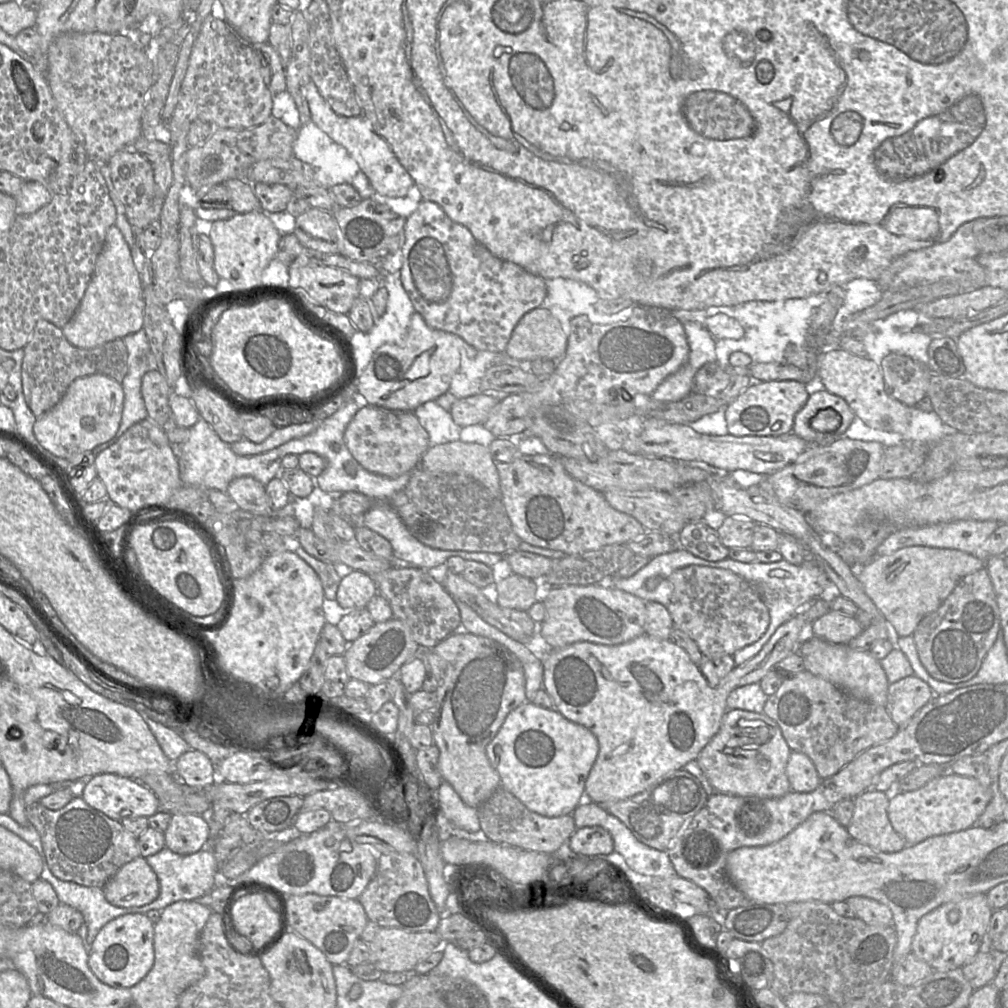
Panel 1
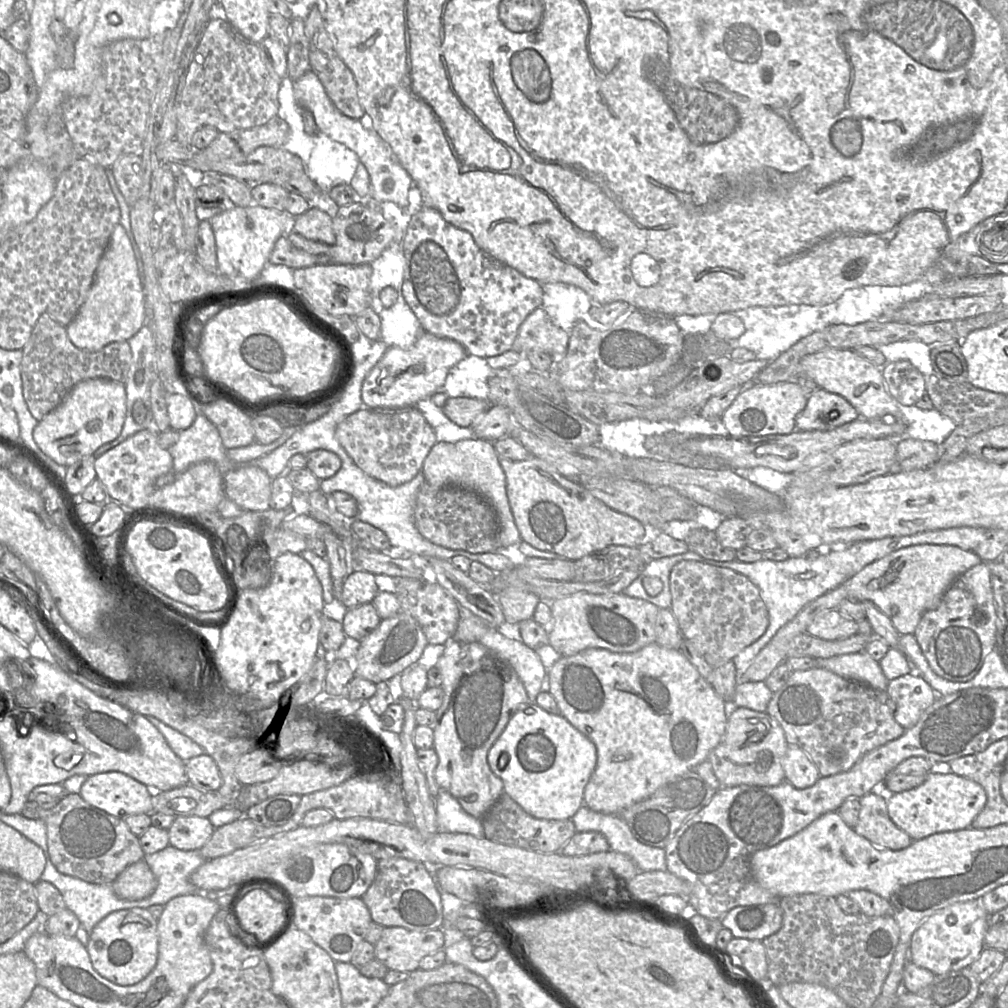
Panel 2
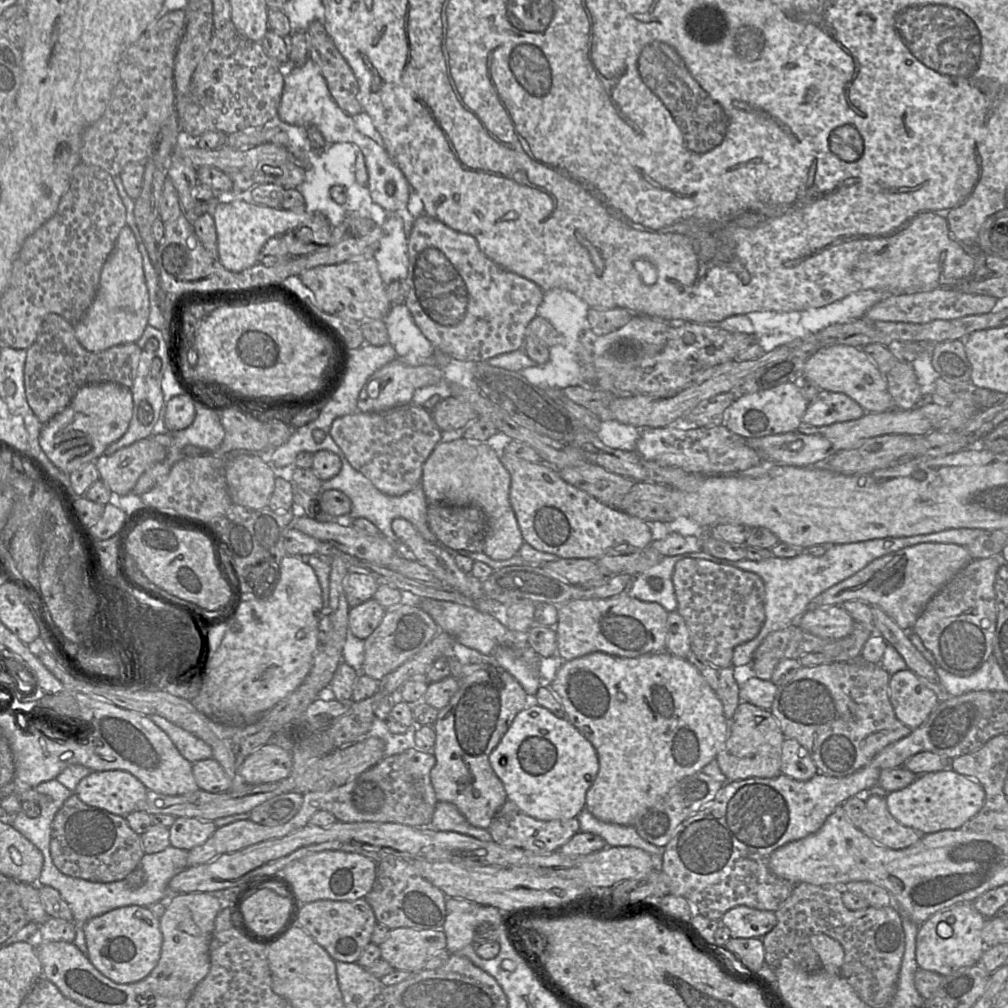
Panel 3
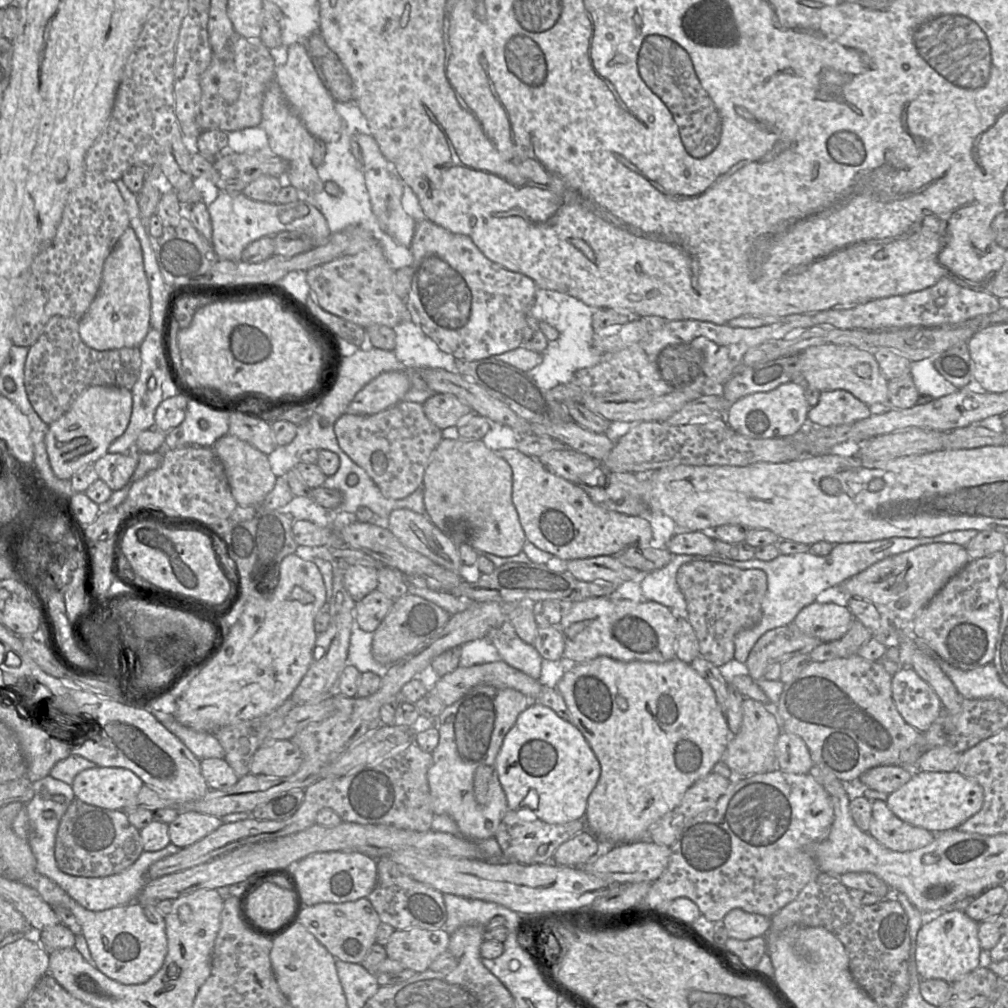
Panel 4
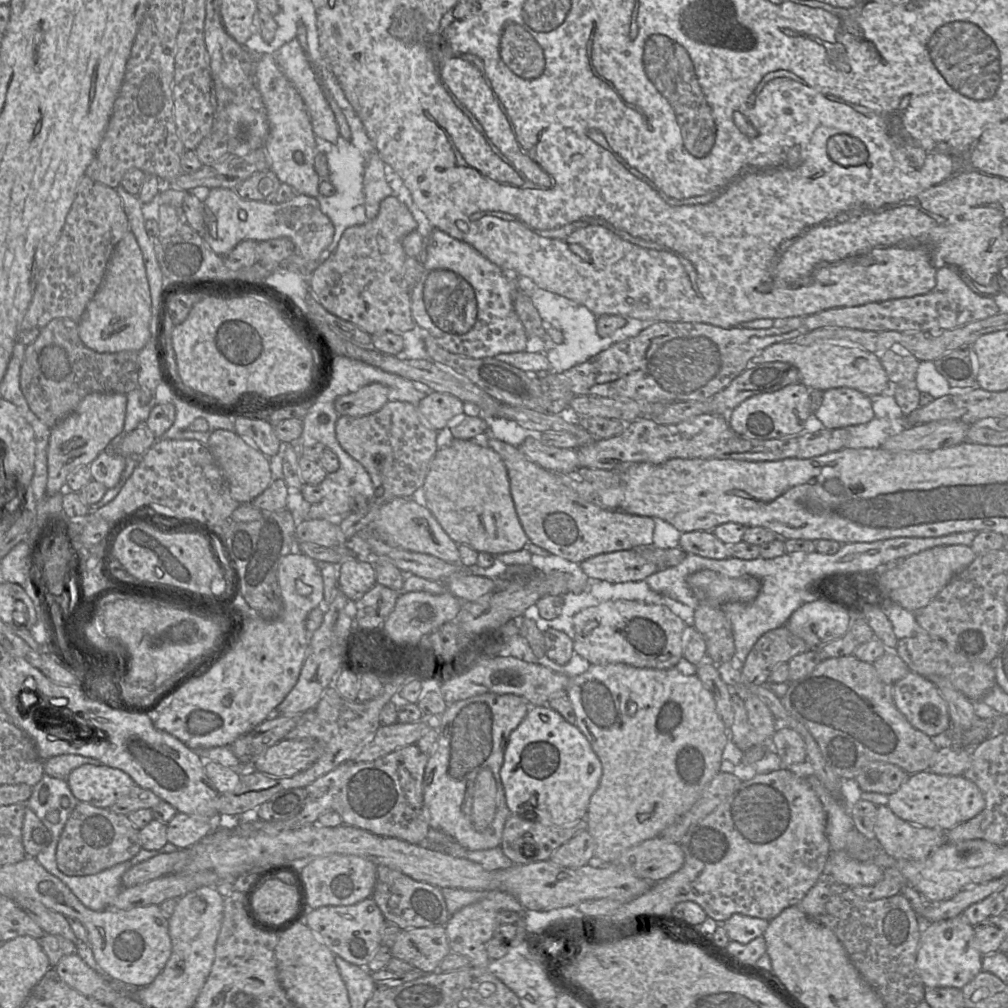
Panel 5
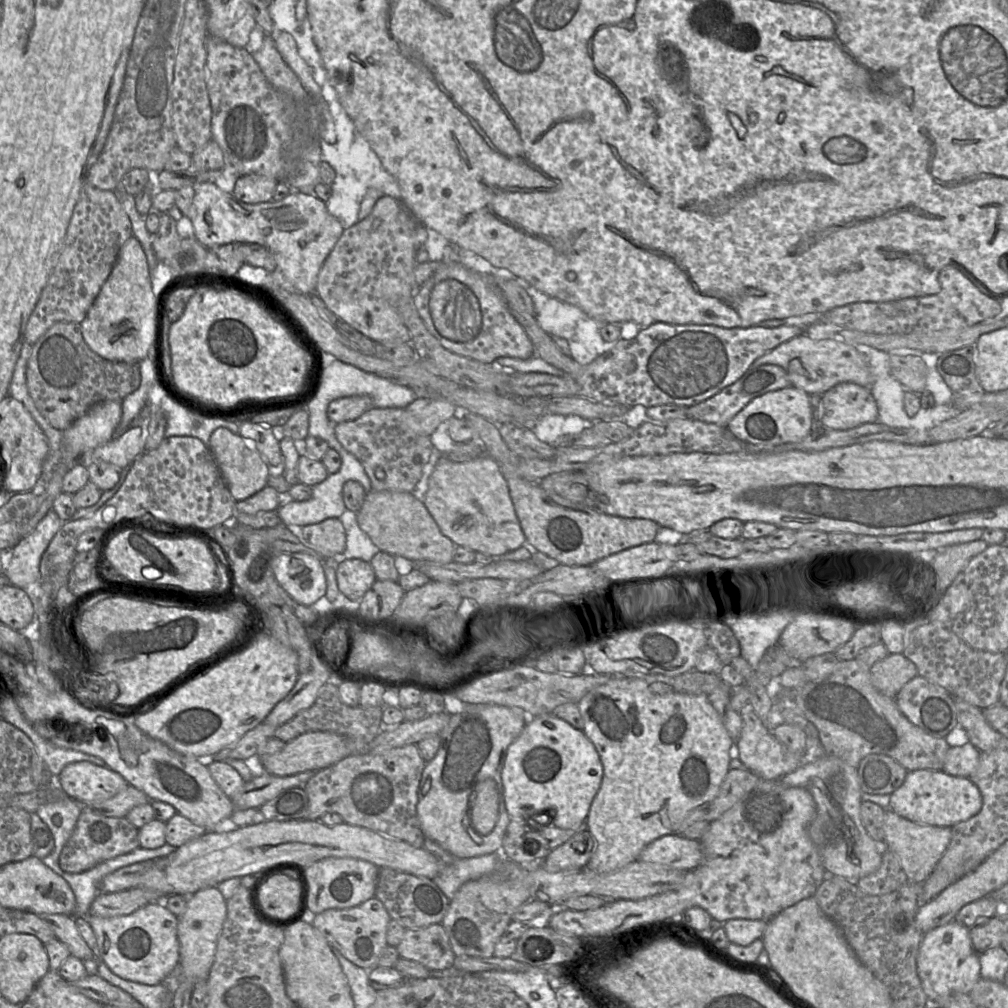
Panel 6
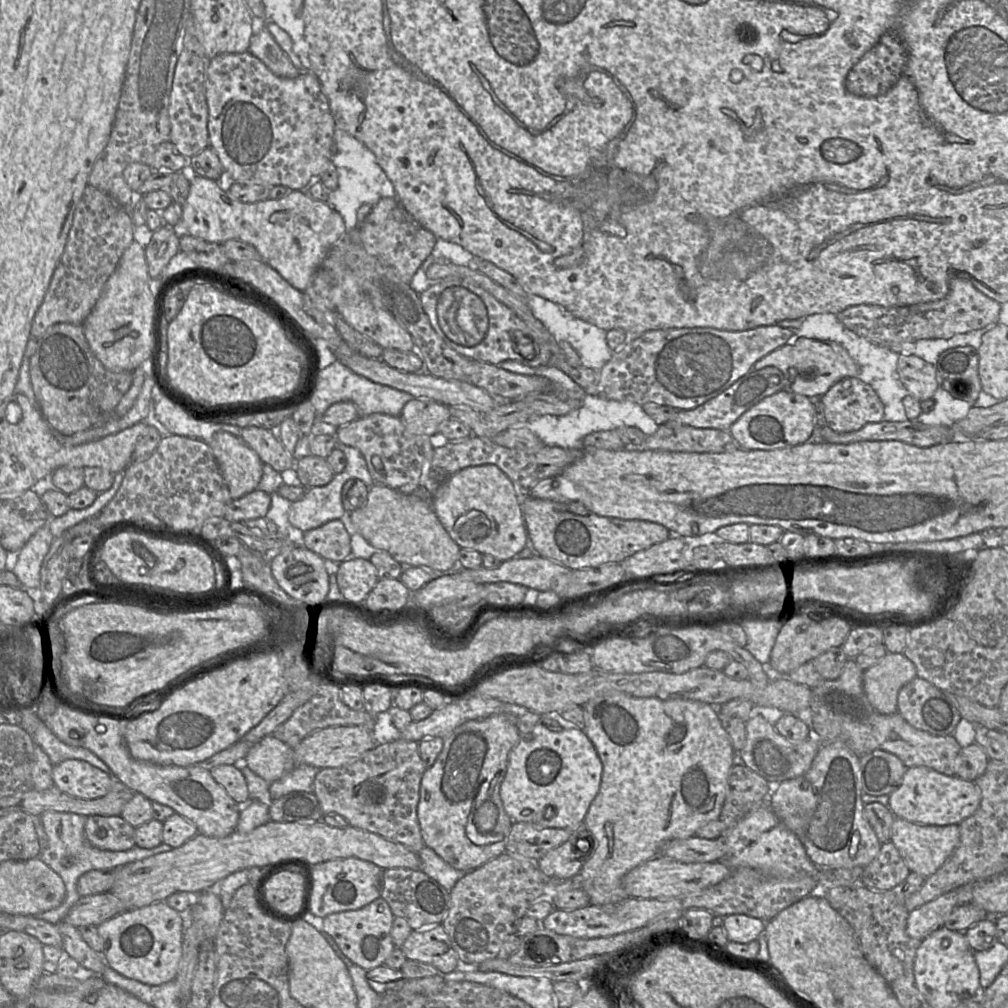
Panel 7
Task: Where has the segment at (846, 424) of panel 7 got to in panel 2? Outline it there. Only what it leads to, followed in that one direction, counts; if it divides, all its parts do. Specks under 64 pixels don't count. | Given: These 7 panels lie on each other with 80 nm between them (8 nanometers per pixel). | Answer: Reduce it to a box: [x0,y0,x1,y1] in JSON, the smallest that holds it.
[796,388,859,430]

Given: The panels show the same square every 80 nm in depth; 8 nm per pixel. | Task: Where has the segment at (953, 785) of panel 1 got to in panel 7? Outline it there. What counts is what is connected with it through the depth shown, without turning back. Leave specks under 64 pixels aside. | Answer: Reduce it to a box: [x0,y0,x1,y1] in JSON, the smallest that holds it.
[888,766,981,826]

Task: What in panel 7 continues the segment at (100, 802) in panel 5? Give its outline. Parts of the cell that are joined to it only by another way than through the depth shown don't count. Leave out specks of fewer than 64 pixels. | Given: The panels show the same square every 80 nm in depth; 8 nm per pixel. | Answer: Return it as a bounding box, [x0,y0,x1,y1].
[52,759,115,800]

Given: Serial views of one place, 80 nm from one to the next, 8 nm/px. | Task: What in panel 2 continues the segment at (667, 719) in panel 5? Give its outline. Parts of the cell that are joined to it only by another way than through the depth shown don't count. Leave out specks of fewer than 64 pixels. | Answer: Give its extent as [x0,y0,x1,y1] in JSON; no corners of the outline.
[548,643,729,814]

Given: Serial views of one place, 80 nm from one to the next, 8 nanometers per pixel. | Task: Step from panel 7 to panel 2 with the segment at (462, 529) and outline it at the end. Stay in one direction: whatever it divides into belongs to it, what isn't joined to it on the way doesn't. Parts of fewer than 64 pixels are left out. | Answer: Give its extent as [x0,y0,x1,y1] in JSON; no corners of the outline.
[422,439,521,556]

